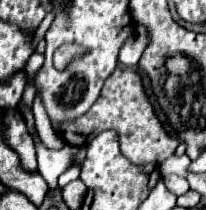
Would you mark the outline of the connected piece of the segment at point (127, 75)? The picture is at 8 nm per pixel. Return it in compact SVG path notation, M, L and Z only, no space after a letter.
M117 67L115 73L111 73L111 77L103 85L103 91L101 91L97 103L83 117L79 117L79 121L73 121L71 125L59 125L59 129L55 129L55 131L67 143L85 147L95 137L95 131L101 133L107 129L113 129L119 133L121 152L135 165L149 165L149 163L161 165L165 159L169 159L175 153L177 145L179 145L179 139L169 137L165 133L163 125L159 123L151 103L145 97L139 73L135 69L127 69L127 67Z

